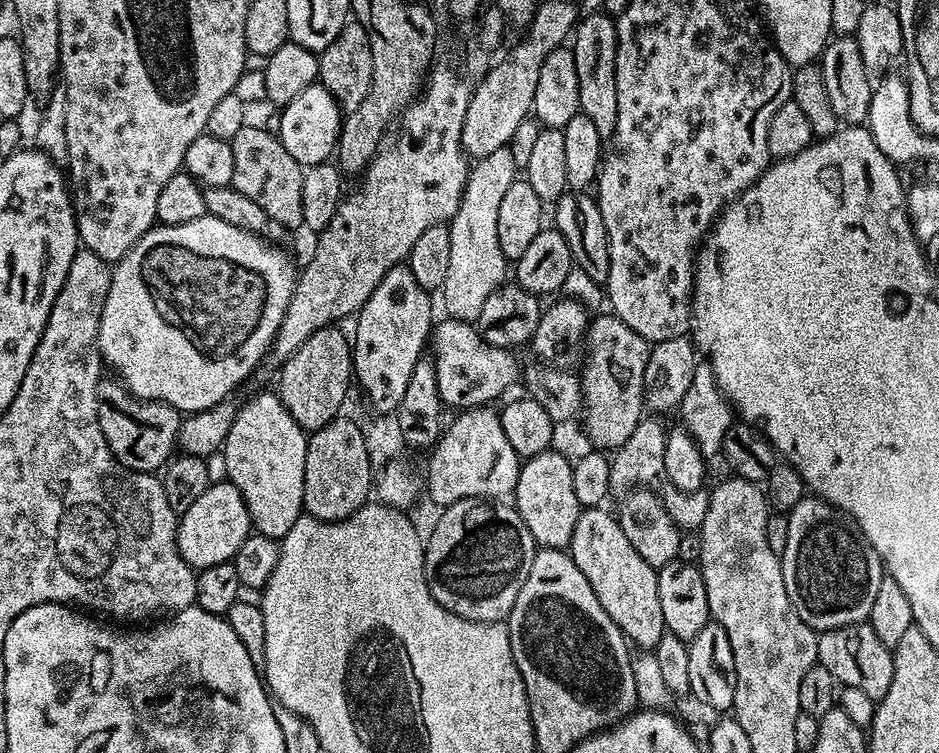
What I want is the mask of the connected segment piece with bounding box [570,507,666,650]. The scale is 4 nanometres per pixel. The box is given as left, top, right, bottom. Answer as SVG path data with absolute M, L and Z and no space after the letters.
M603 507L583 509L574 526L570 555L586 574L586 582L598 594L598 602L610 614L610 618L637 649L652 650L666 633L662 606L658 603L657 569L652 568L630 546L630 538L622 534L622 526L615 515L604 512Z

